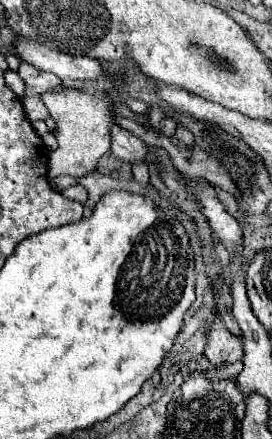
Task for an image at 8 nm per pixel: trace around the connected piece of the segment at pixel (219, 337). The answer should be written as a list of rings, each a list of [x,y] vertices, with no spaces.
[[[221,318],[211,324],[205,356],[215,368],[221,368],[225,362],[239,362],[243,358],[243,346],[233,334],[229,334]]]

